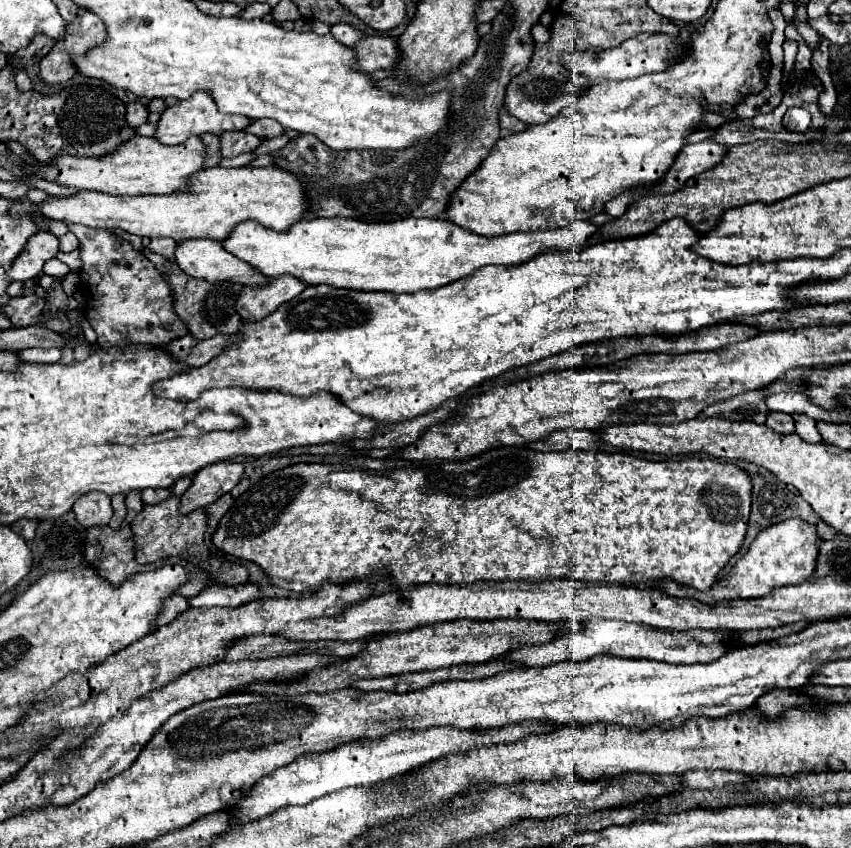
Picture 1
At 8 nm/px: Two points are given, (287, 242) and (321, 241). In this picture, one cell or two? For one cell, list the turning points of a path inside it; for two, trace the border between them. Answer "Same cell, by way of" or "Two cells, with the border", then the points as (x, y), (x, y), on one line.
Same cell, by way of (290, 248)

